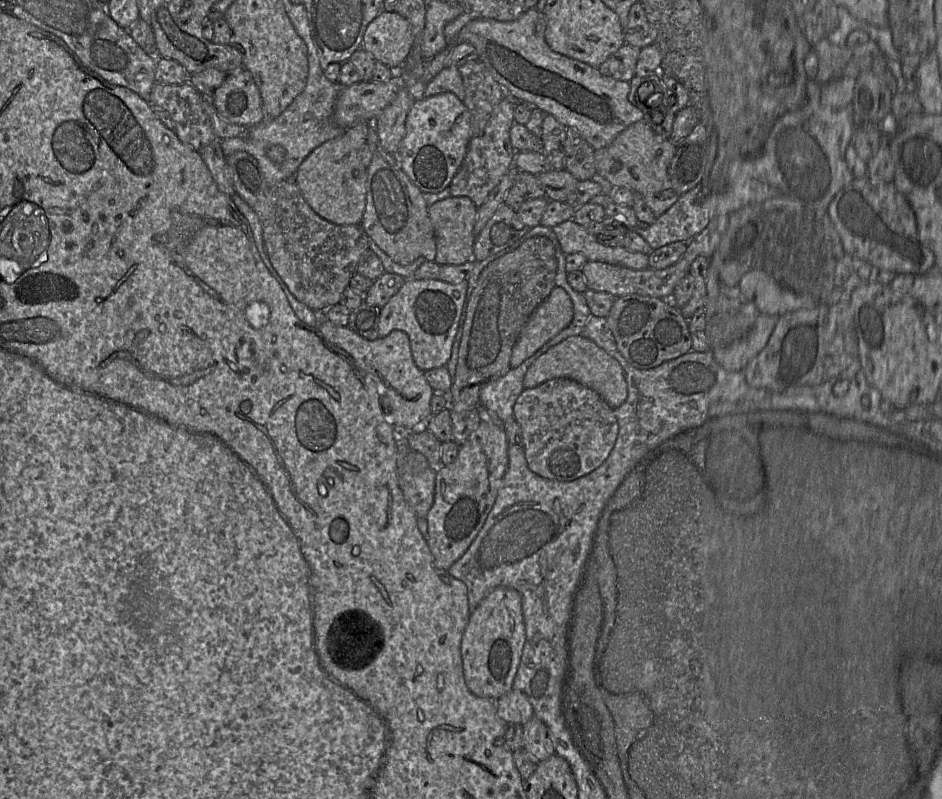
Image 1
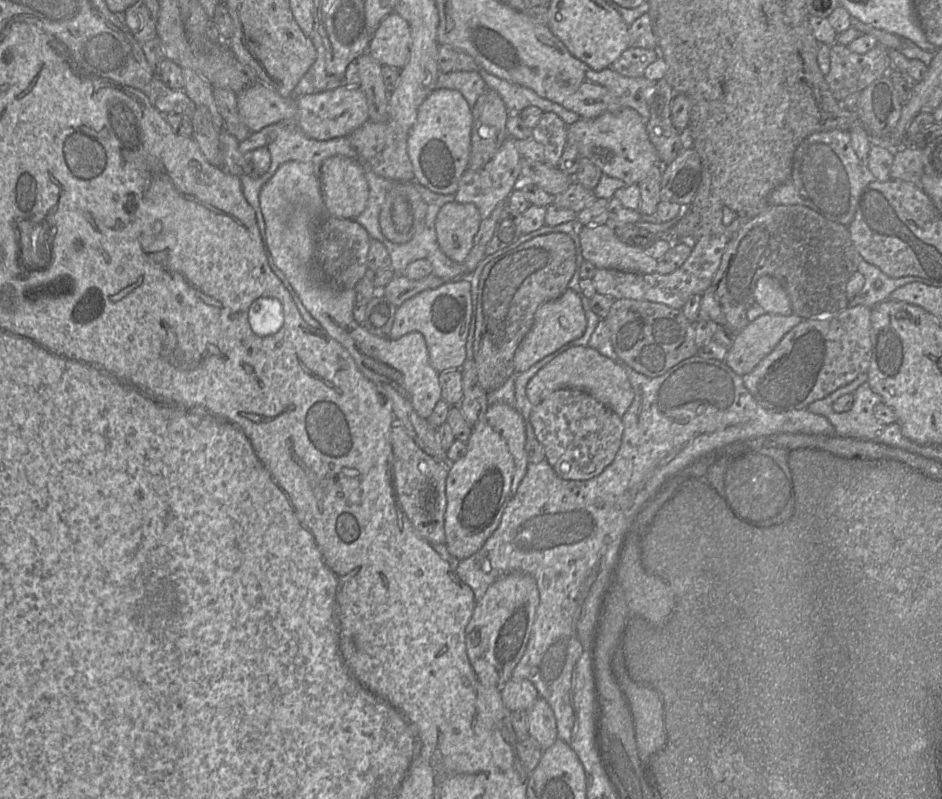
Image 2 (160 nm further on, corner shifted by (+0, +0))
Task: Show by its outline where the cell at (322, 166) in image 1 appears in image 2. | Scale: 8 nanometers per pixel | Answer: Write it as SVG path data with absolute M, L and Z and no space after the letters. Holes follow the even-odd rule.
M336 155L324 160L319 181L327 215L355 219L366 208L368 184L362 167L351 158Z

